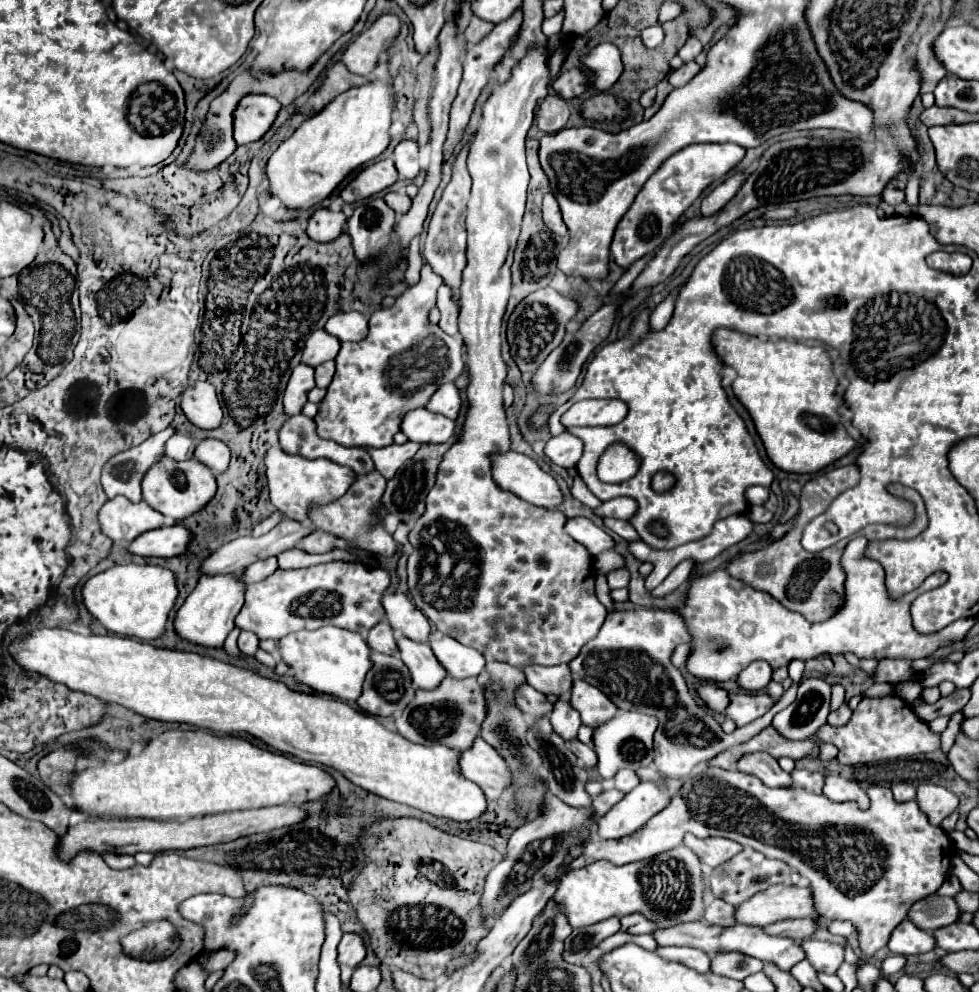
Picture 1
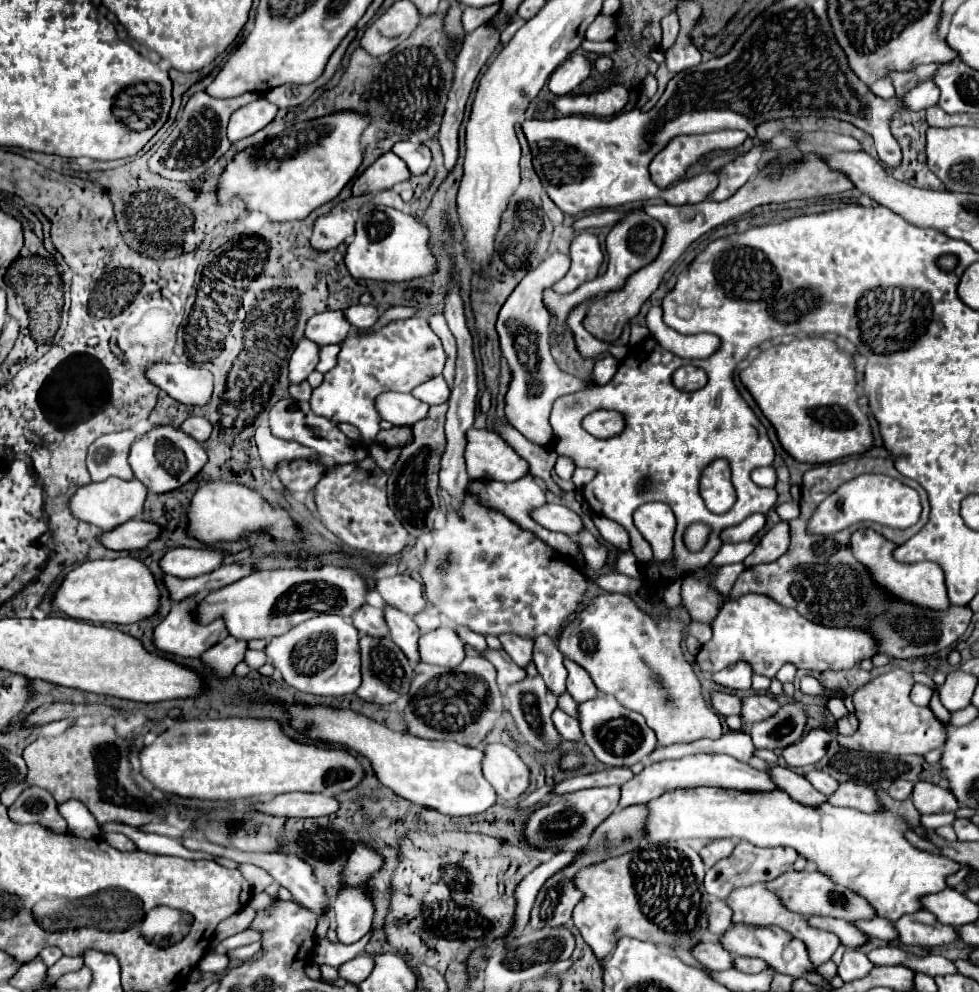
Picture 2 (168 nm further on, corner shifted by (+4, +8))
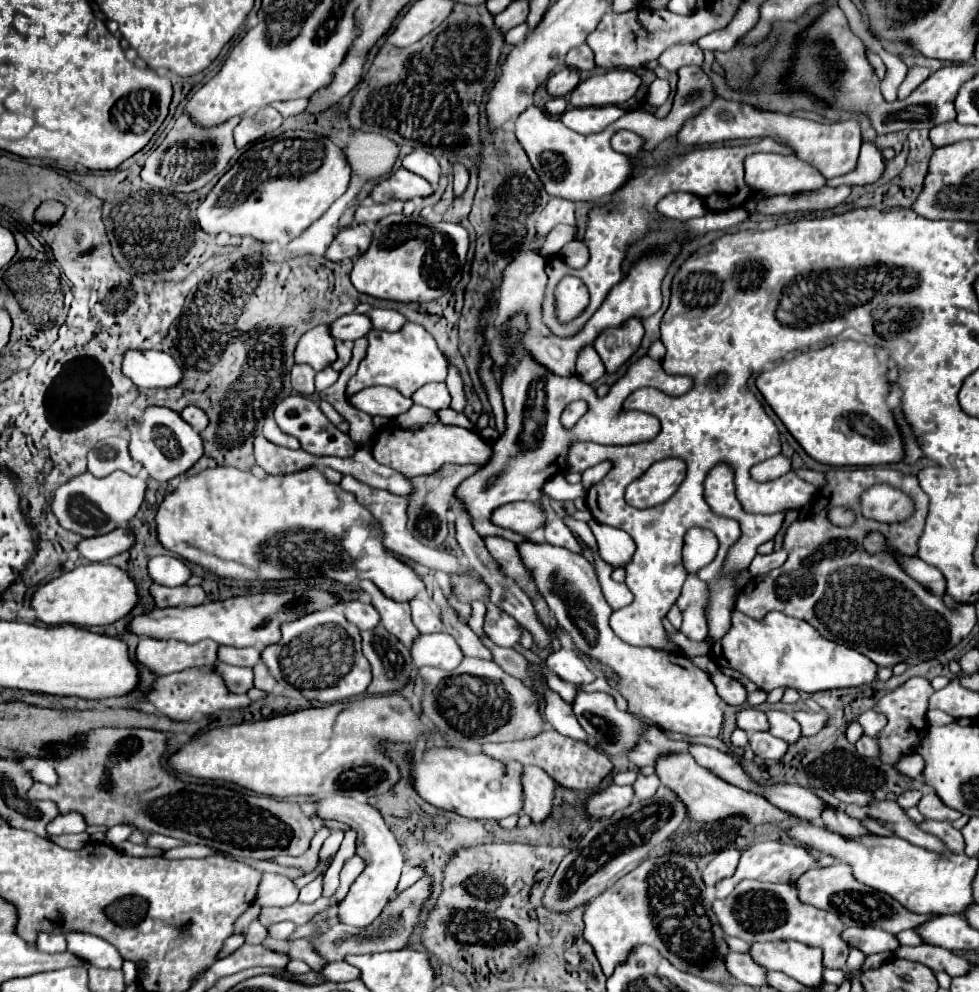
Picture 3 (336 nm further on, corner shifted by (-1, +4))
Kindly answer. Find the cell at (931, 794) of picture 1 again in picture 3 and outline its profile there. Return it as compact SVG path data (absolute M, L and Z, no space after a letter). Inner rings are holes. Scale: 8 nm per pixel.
M928 792L922 796L922 800L918 802L918 810L922 812L922 816L926 820L948 820L954 822L958 820L962 814L956 812L954 808L948 808L942 800L938 800L936 792Z

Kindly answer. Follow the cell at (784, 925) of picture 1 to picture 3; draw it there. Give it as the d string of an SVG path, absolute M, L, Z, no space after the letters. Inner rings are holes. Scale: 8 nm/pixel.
M846 928L840 936L848 946L858 948L866 956L878 952L894 952L898 948L896 936L878 928Z

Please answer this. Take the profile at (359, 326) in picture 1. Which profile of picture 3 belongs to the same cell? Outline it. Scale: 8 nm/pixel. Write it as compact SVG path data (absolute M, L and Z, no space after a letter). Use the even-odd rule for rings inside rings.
M374 308L374 310L368 312L368 318L372 320L372 328L388 330L388 332L400 330L406 322L406 318L400 312L388 310L388 308Z

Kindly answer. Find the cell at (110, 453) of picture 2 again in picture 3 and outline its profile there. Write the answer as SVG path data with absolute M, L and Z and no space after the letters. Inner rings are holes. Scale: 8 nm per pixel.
M114 436L114 438L106 438L100 440L96 444L96 448L90 450L88 454L88 470L96 476L96 478L104 478L116 470L124 470L132 476L138 476L142 466L138 462L134 462L128 454L128 440Z

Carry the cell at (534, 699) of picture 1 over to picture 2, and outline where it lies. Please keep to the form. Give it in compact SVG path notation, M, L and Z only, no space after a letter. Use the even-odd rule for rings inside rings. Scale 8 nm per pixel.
M467 644L465 646L465 652L467 654L483 654L495 666L495 670L497 670L497 684L501 688L509 686L511 682L519 682L519 680L523 680L523 676L527 676L527 672L523 668L519 668L503 650L485 648L483 652L479 652L479 650L475 650L473 646Z

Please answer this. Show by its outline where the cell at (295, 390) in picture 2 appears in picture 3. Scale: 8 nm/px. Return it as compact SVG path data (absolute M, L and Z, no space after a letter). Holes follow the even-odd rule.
M294 366L292 368L292 388L298 394L310 396L314 394L314 370L308 366Z

